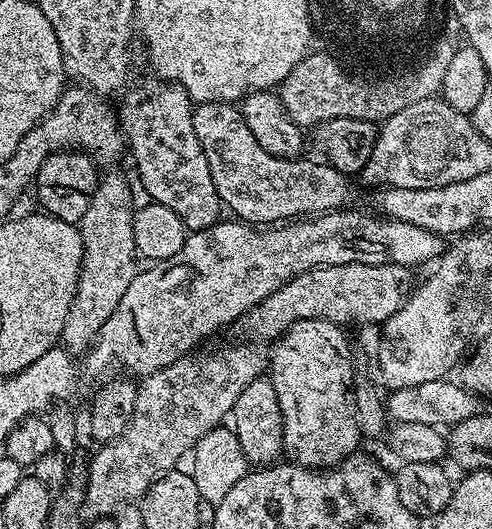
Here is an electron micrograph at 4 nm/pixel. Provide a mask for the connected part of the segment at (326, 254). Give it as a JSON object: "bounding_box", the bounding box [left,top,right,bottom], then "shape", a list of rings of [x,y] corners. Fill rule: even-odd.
{"bounding_box":[88,208,447,376],"shape":[[[342,208],[310,217],[308,220],[293,220],[288,224],[277,224],[272,228],[254,228],[248,222],[219,220],[213,226],[194,230],[188,235],[181,249],[185,262],[157,264],[154,270],[142,269],[131,280],[123,300],[115,304],[115,312],[103,324],[97,340],[88,351],[89,366],[95,373],[114,373],[113,365],[118,362],[126,366],[133,376],[144,376],[175,364],[190,353],[207,334],[228,322],[236,323],[241,315],[275,293],[296,274],[302,274],[312,266],[338,266],[339,264],[367,264],[368,266],[408,266],[416,268],[420,262],[432,263],[441,257],[447,242],[442,235],[427,232],[415,224],[400,222],[398,218],[386,218],[376,213],[364,214],[361,210]]]}

